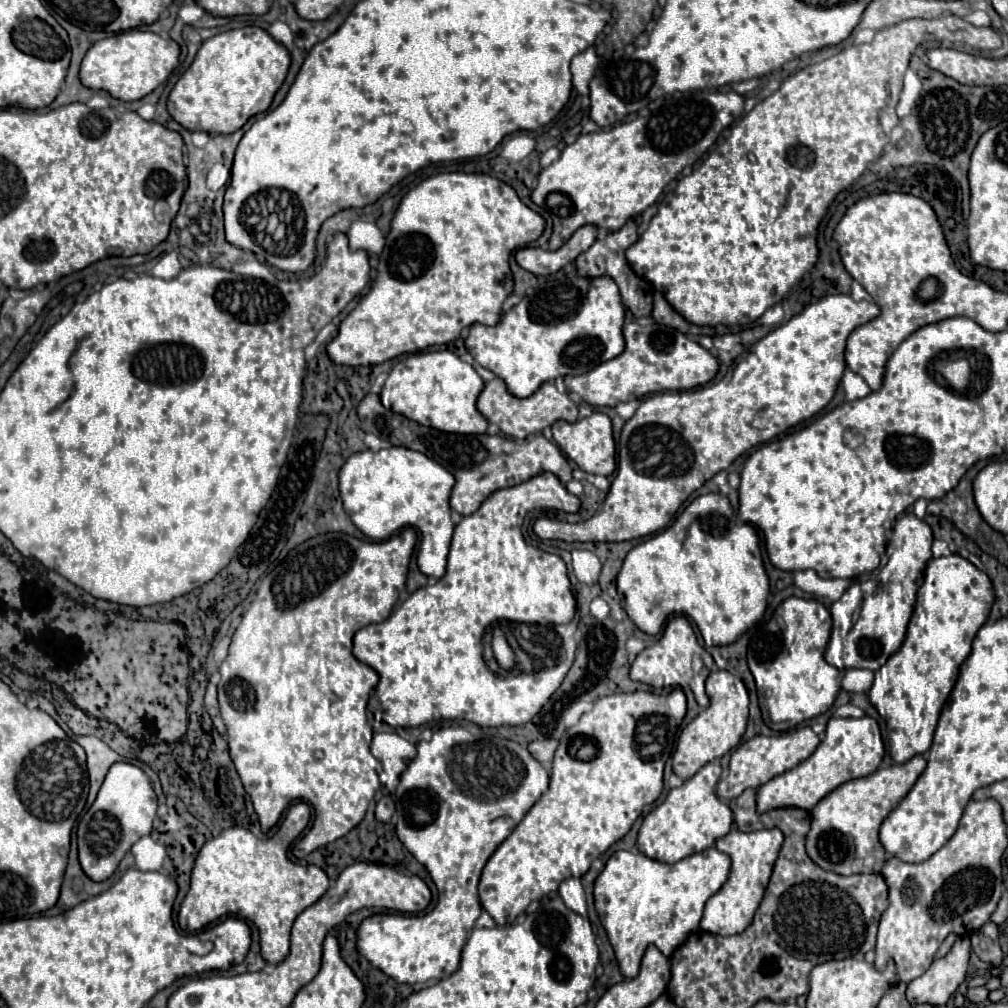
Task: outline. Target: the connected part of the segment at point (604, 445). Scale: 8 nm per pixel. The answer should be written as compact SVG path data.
M594 412L588 418L582 418L574 424L566 420L558 420L552 424L554 442L564 450L564 454L574 460L588 474L604 474L610 476L616 470L616 444L612 436L612 422L606 414Z

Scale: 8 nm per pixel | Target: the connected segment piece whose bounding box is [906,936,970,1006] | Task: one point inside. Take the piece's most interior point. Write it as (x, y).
(939, 982)

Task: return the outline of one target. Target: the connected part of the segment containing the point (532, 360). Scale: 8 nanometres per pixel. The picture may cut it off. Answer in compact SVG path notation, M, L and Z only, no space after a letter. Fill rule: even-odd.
M564 270L544 278L544 286L536 288L534 294L524 296L520 304L510 308L502 322L495 326L472 324L470 334L466 338L468 352L496 376L500 376L508 390L518 398L532 396L540 384L552 382L558 376L568 374L586 374L598 364L612 360L624 348L622 324L624 324L624 306L618 292L616 282L610 276L596 276L596 278L582 278L578 274L570 276Z

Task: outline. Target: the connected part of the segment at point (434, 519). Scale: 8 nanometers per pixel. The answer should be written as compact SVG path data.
M390 446L380 452L358 452L350 456L340 470L340 496L356 528L374 540L384 540L404 526L420 530L418 568L422 574L434 578L442 578L446 572L454 532L454 522L450 518L450 488L454 488L454 476L444 466L422 452L402 446Z

